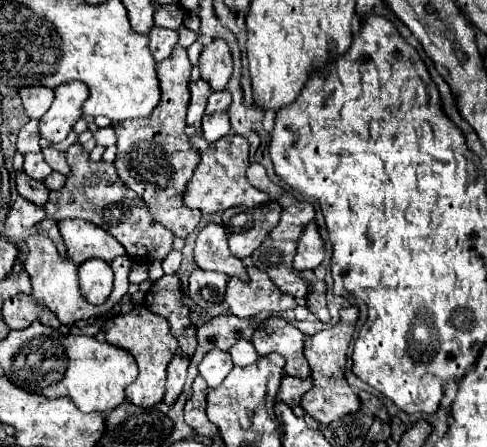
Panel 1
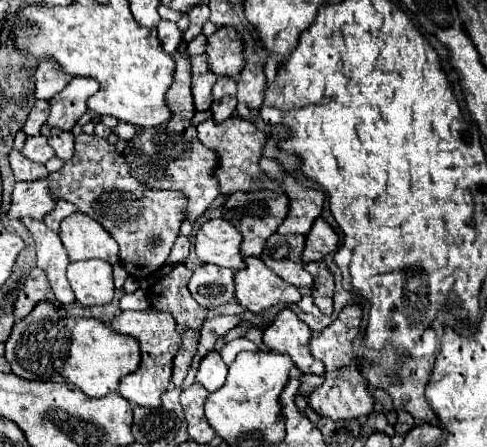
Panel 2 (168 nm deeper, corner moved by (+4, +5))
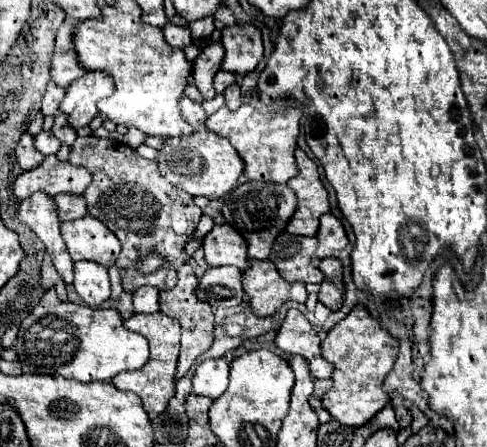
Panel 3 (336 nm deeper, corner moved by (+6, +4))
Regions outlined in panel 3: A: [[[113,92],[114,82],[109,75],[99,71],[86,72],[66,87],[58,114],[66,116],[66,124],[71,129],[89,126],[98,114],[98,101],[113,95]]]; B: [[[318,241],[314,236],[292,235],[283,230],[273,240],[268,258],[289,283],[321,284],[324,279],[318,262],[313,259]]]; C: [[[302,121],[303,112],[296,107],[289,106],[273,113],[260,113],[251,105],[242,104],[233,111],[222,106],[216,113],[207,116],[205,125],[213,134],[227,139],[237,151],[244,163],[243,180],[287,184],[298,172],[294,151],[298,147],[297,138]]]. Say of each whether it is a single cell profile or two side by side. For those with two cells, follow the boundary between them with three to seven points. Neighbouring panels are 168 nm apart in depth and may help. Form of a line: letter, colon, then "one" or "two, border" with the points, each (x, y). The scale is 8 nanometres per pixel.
A: one
B: one
C: one

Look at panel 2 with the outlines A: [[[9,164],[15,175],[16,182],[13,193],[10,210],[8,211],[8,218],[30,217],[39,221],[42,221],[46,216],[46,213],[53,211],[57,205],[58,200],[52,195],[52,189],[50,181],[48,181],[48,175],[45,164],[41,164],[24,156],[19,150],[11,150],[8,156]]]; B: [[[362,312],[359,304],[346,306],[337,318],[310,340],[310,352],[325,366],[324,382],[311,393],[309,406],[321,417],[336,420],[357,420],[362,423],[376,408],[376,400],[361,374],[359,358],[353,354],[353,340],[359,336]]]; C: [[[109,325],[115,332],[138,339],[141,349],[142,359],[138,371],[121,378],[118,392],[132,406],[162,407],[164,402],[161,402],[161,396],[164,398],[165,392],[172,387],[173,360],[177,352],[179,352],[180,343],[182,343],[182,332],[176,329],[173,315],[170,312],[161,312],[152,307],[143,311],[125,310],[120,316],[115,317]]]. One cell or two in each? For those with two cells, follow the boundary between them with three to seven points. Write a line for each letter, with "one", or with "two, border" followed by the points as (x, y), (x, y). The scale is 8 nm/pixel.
A: two, border (47, 177), (32, 180), (18, 181)
B: one
C: one

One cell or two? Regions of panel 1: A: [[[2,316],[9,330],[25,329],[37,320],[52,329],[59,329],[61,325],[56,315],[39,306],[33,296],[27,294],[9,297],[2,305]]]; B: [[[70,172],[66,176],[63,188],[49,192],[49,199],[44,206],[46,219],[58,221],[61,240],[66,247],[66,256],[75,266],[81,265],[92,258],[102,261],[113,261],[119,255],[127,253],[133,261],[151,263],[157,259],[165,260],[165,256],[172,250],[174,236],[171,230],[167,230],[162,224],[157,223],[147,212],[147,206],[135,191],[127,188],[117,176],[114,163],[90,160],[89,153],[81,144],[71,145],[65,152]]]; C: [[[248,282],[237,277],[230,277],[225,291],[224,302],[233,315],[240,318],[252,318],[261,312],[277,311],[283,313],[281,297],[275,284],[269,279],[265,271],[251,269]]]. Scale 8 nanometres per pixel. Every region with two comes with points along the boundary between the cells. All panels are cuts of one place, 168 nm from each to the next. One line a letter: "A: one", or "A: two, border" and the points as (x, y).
A: one
B: two, border (58, 222), (67, 217), (83, 218), (106, 230), (126, 252)
C: one

